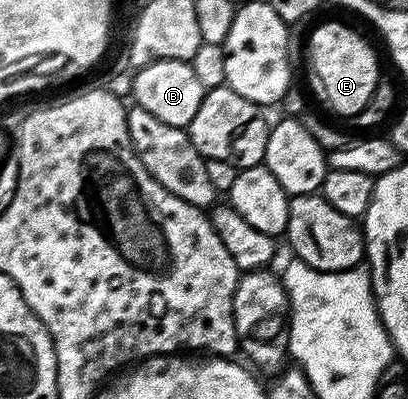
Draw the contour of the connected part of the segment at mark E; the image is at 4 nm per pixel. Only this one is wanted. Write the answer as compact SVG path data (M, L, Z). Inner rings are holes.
M321 23L310 33L309 71L313 74L313 87L321 98L320 106L326 112L334 111L346 117L358 115L364 109L383 75L372 45L345 23Z

